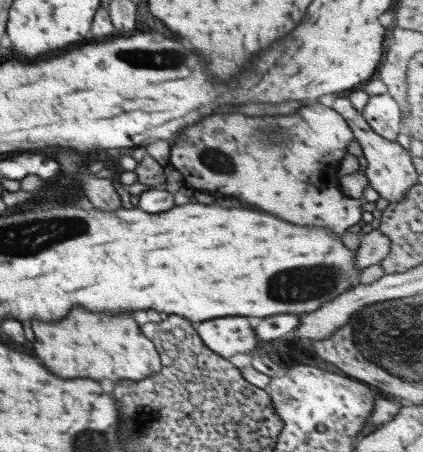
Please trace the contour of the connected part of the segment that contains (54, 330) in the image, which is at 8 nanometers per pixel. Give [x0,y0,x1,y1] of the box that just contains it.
[31,307,162,383]

